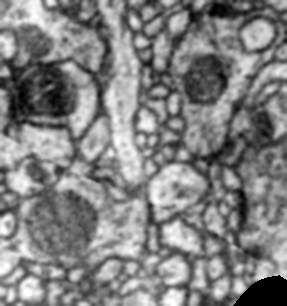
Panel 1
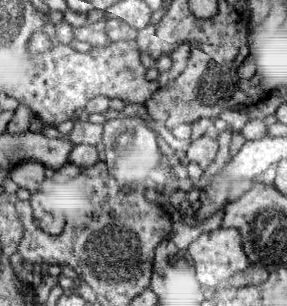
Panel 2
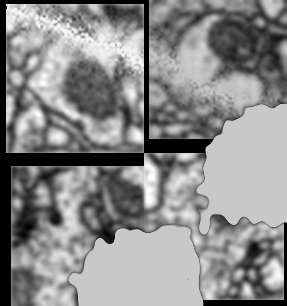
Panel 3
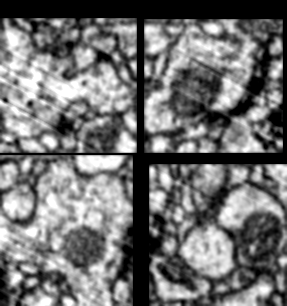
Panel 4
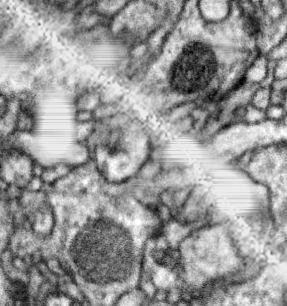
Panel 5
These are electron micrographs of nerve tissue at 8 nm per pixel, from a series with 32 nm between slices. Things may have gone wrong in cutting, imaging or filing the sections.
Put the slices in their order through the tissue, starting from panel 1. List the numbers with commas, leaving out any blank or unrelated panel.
1, 5, 2, 4, 3

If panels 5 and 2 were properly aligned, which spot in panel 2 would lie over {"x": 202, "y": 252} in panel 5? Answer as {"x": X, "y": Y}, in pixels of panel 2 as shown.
{"x": 213, "y": 254}

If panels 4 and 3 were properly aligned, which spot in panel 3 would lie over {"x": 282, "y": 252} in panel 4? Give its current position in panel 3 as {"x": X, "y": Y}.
{"x": 253, "y": 22}

